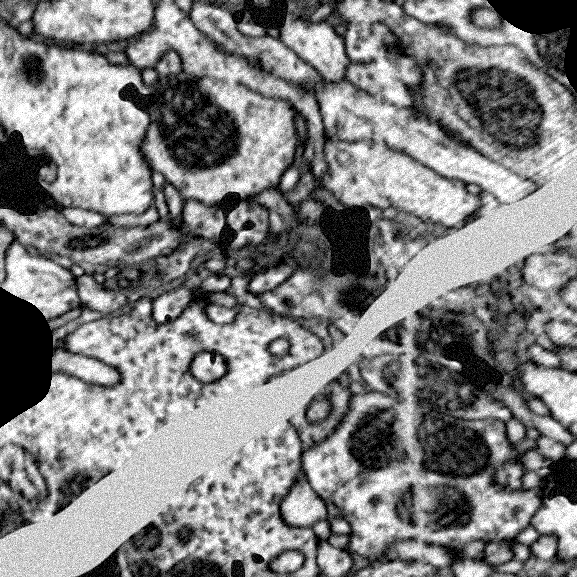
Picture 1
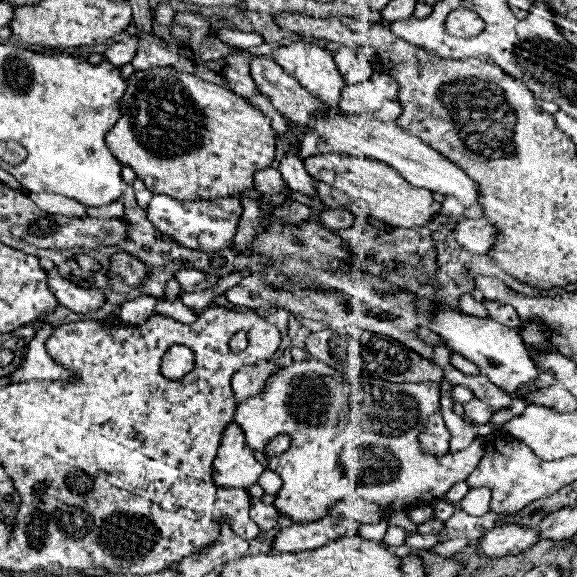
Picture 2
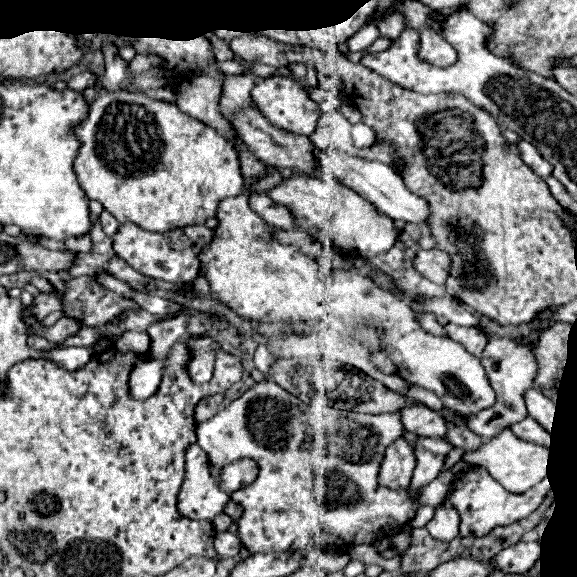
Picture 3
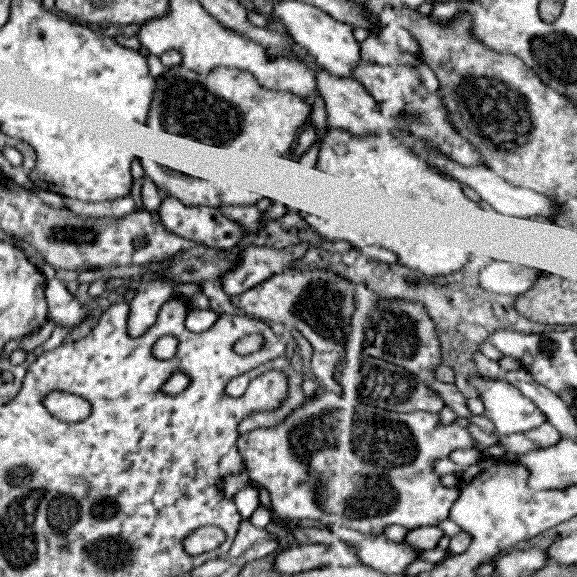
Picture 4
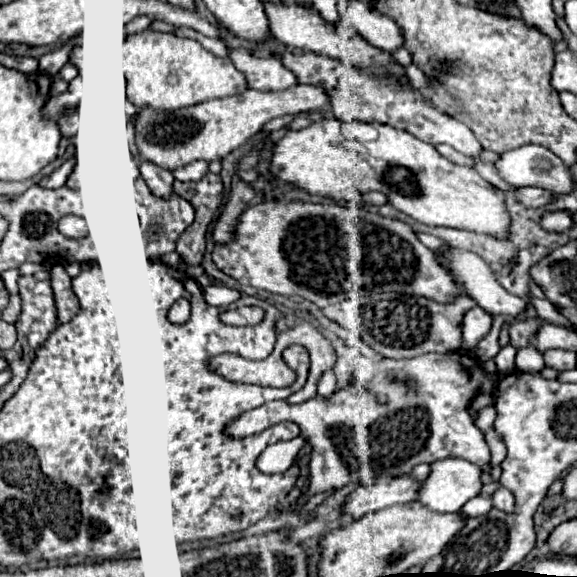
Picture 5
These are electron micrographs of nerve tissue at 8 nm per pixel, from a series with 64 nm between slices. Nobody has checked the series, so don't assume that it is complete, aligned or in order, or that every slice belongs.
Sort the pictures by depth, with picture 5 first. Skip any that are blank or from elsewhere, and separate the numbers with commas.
5, 4, 1, 2, 3

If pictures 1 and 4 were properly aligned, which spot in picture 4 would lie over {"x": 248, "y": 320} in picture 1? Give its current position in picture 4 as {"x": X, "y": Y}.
{"x": 218, "y": 324}

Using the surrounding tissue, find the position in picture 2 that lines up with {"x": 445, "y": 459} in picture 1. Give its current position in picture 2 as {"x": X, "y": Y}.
{"x": 382, "y": 420}

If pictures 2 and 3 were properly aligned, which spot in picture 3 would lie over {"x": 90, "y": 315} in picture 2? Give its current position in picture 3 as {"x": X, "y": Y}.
{"x": 56, "y": 343}

